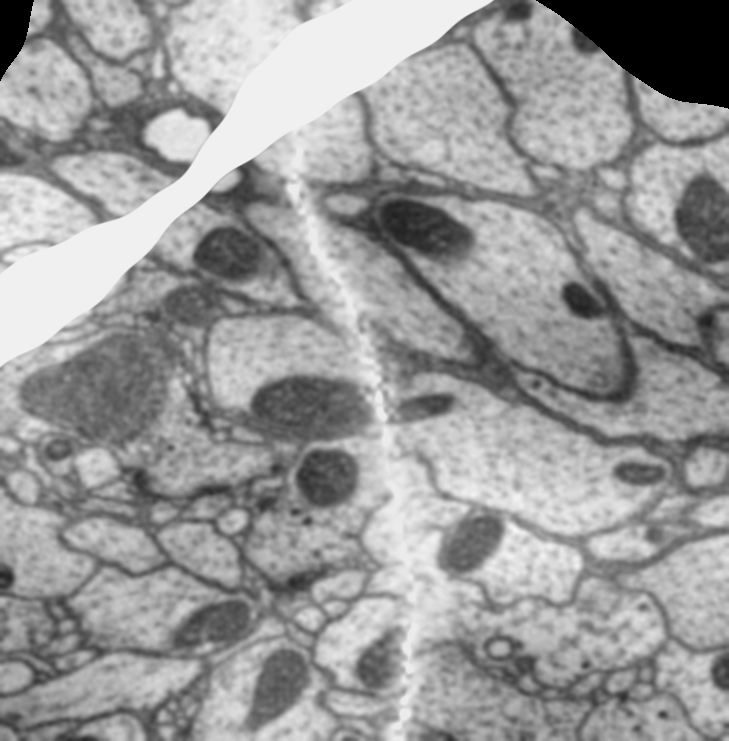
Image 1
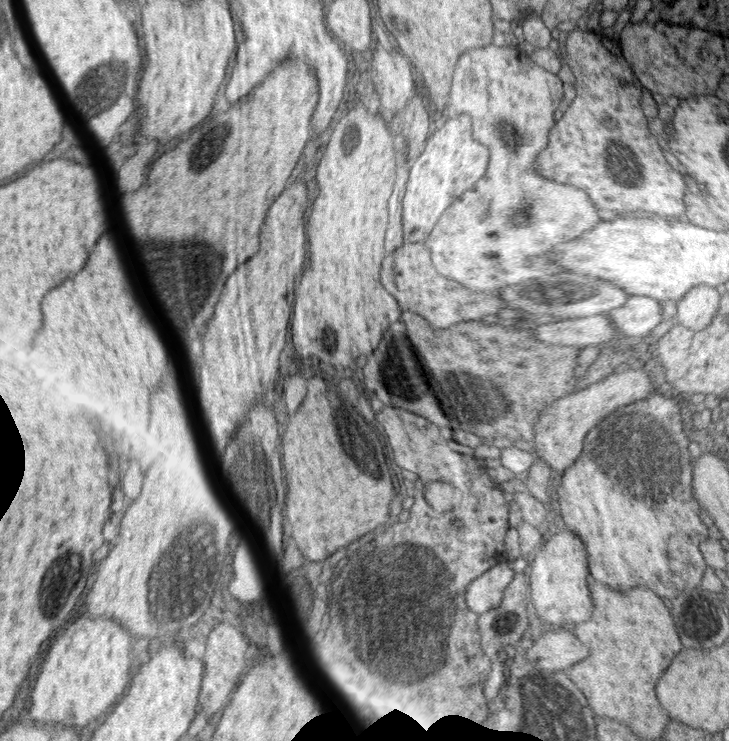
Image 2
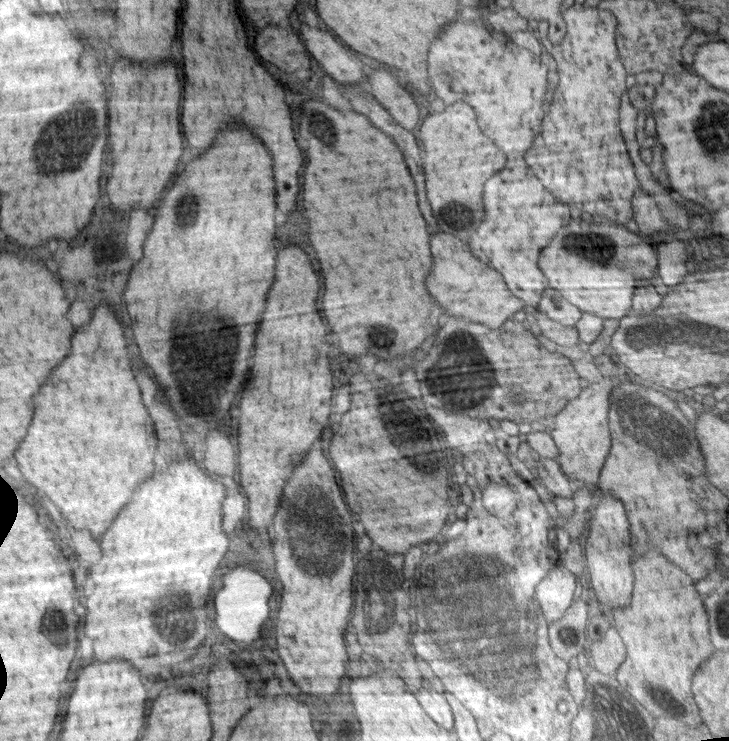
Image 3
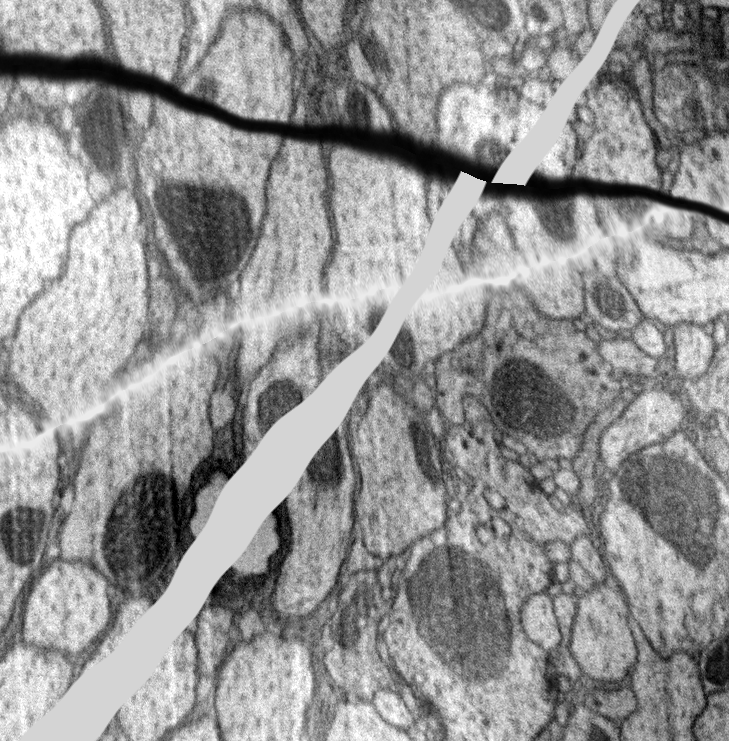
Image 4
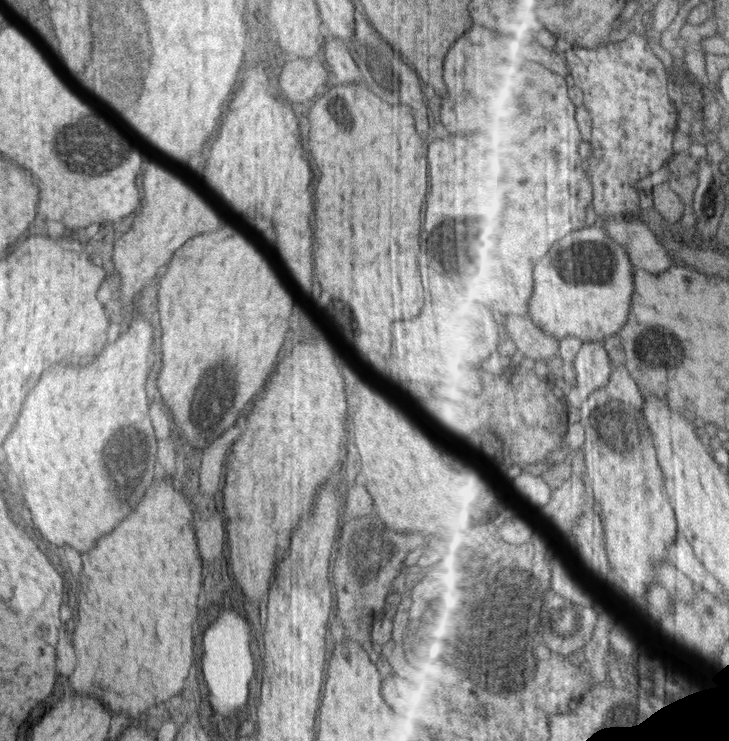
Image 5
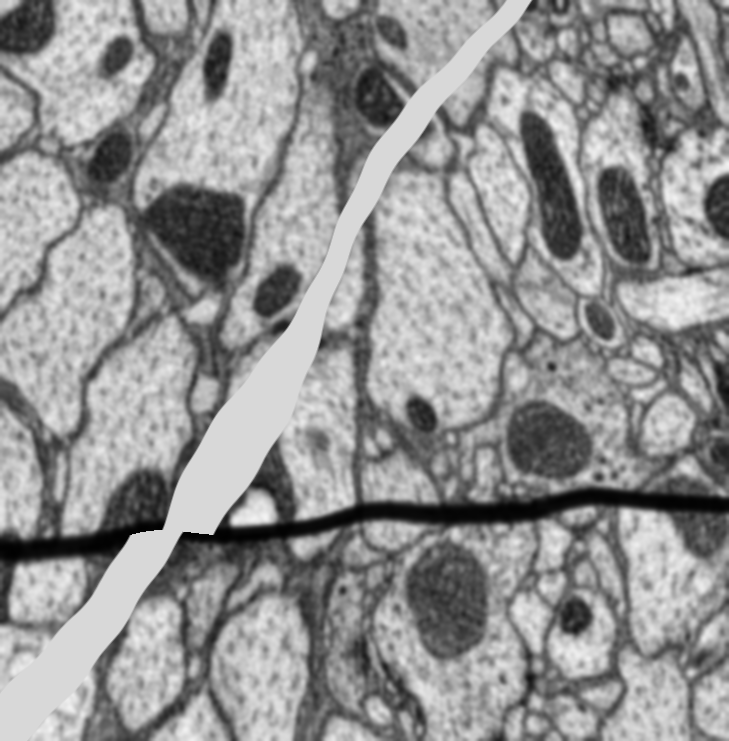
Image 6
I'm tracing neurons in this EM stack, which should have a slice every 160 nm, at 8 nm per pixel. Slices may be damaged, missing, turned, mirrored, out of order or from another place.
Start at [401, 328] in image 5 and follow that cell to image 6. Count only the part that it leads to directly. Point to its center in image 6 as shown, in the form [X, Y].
[553, 306]

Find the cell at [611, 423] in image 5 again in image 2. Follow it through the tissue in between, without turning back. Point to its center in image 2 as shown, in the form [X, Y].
[627, 495]

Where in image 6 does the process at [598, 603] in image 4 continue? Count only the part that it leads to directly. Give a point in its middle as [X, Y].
[580, 646]

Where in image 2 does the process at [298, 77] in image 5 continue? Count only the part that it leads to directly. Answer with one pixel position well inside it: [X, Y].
[349, 18]

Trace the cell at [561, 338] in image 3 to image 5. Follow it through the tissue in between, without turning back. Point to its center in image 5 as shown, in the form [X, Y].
[532, 343]

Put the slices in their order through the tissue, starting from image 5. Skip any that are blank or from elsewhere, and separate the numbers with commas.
5, 1, 3, 2, 4, 6

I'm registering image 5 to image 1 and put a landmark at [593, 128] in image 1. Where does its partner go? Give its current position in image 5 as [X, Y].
[56, 256]

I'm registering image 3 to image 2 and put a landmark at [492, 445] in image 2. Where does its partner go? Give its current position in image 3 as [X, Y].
[532, 439]

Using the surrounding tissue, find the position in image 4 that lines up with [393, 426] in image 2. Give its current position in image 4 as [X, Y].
[452, 418]

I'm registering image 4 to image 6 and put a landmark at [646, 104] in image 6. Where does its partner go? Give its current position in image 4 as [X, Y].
[640, 109]

